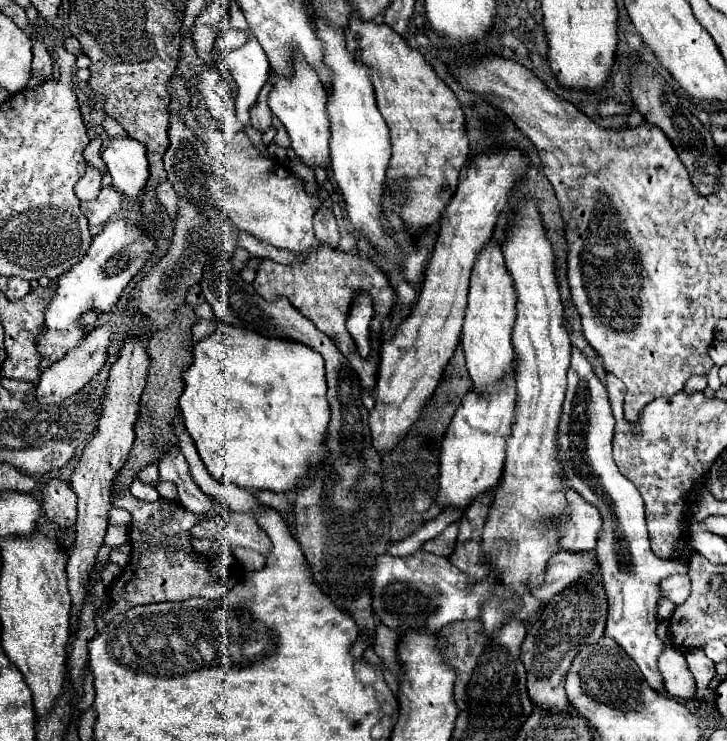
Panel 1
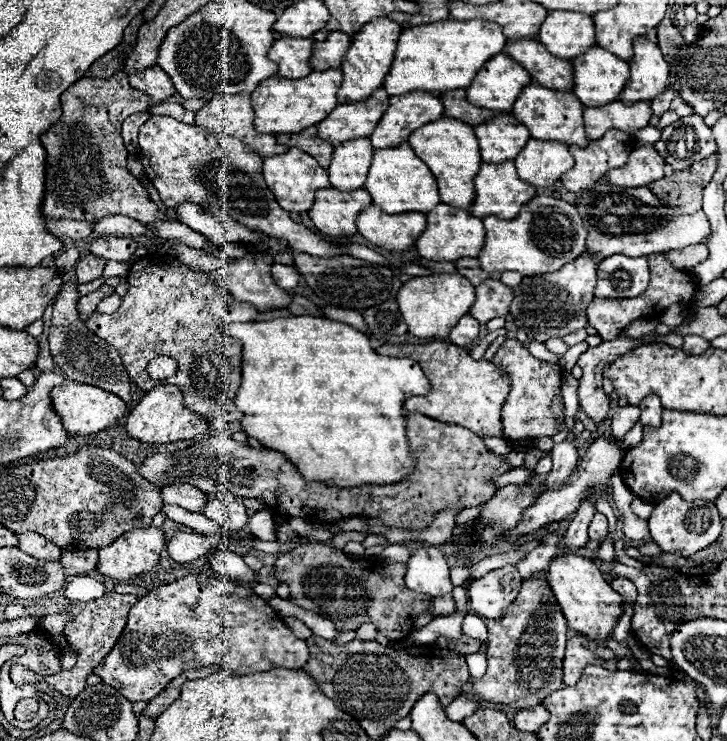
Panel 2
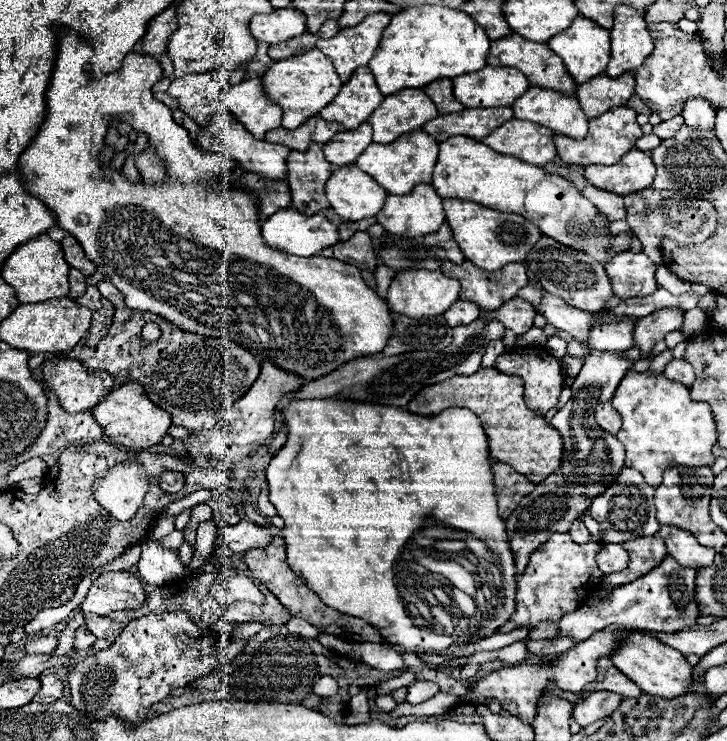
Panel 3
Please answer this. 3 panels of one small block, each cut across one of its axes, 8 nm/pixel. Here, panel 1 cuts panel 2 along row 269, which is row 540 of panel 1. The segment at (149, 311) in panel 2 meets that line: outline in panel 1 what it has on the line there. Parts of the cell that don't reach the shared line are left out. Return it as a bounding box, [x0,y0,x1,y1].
[104,490,242,622]

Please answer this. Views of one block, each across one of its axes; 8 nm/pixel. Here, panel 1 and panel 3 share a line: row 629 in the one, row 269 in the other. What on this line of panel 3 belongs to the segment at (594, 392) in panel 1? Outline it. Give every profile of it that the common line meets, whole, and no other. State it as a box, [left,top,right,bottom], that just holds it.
[604,252,658,298]

